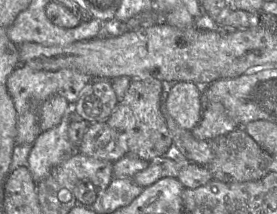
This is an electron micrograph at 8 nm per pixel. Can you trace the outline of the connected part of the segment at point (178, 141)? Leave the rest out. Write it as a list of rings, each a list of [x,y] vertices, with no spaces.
[[[169,82],[164,83],[160,109],[173,139],[173,154],[177,155],[183,161],[191,161],[205,166],[214,158],[214,153],[209,142],[206,140],[197,140],[190,130],[181,128],[167,111],[166,99],[172,84]]]

